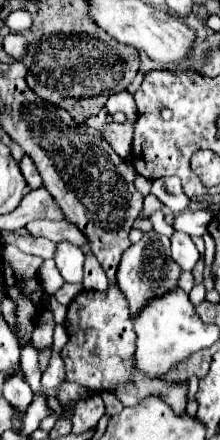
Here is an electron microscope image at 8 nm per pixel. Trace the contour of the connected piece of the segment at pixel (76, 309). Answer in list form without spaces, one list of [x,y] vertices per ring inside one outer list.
[[[110,286],[106,292],[84,290],[80,292],[68,306],[68,314],[64,320],[68,342],[62,348],[60,356],[66,366],[66,380],[76,382],[88,390],[114,392],[124,406],[134,406],[140,398],[148,394],[156,394],[164,398],[172,406],[172,410],[184,412],[188,402],[188,382],[168,382],[164,380],[148,380],[134,366],[134,348],[136,334],[132,326],[132,318],[128,314],[128,304],[120,294],[118,286]]]

